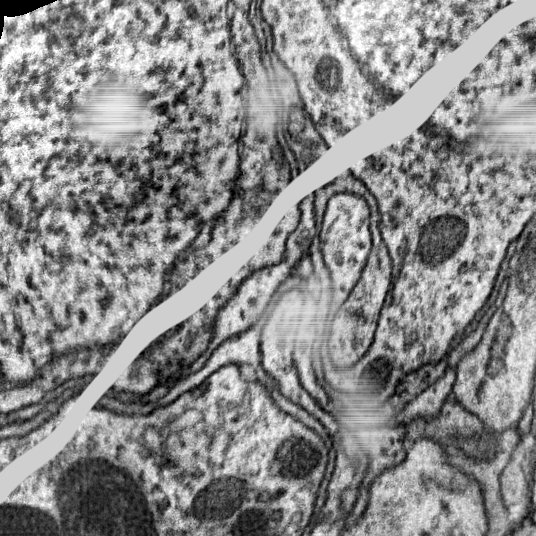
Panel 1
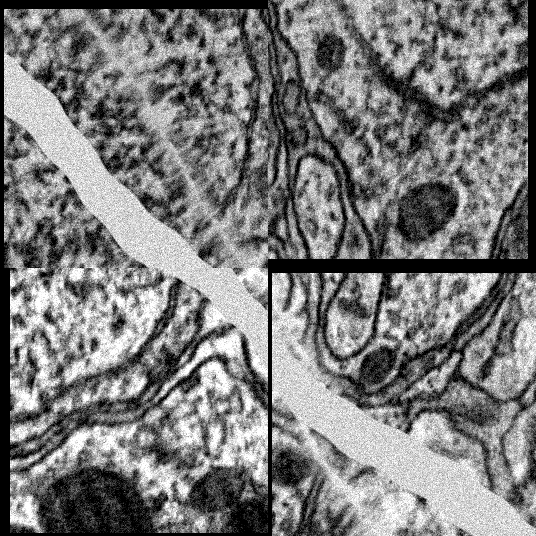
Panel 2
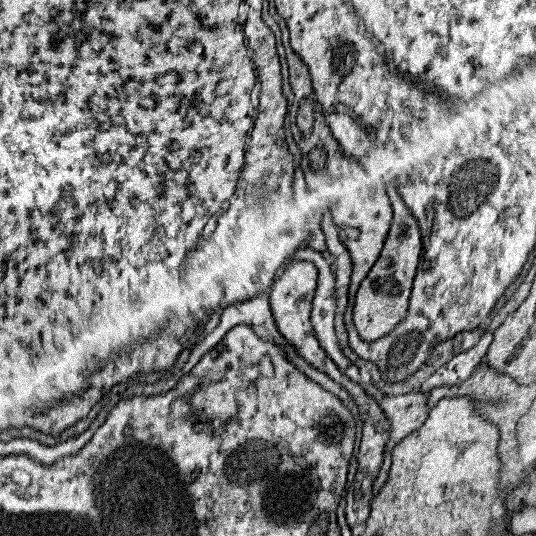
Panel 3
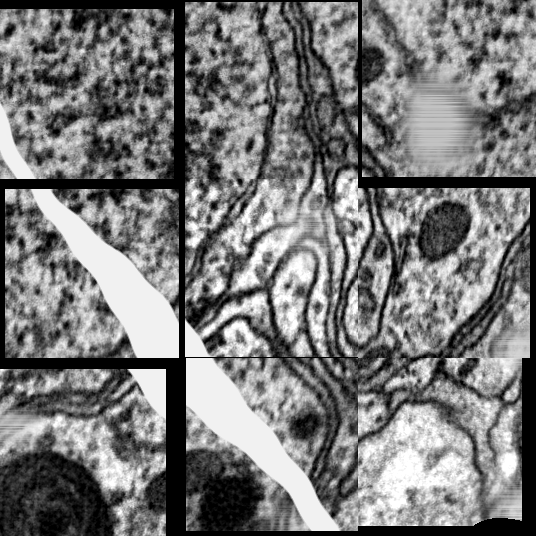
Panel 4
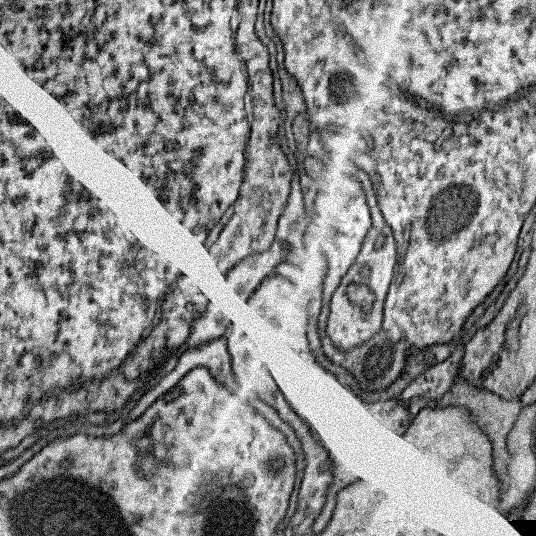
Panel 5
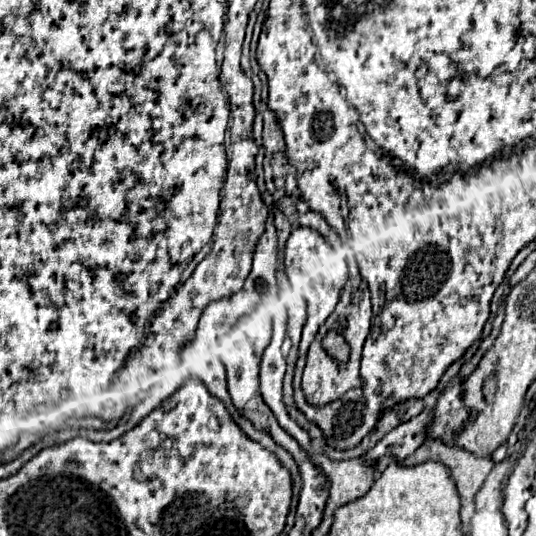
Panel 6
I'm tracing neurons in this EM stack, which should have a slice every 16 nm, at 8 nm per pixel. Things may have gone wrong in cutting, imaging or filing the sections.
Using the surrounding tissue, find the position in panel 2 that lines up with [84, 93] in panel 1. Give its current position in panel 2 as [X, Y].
[115, 98]

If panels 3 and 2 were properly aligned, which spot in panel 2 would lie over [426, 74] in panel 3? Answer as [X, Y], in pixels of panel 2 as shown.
[408, 81]

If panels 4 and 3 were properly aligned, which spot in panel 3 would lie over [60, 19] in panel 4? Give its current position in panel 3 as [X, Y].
[35, 42]

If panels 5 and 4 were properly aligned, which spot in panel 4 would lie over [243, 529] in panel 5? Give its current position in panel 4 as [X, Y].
[244, 506]

